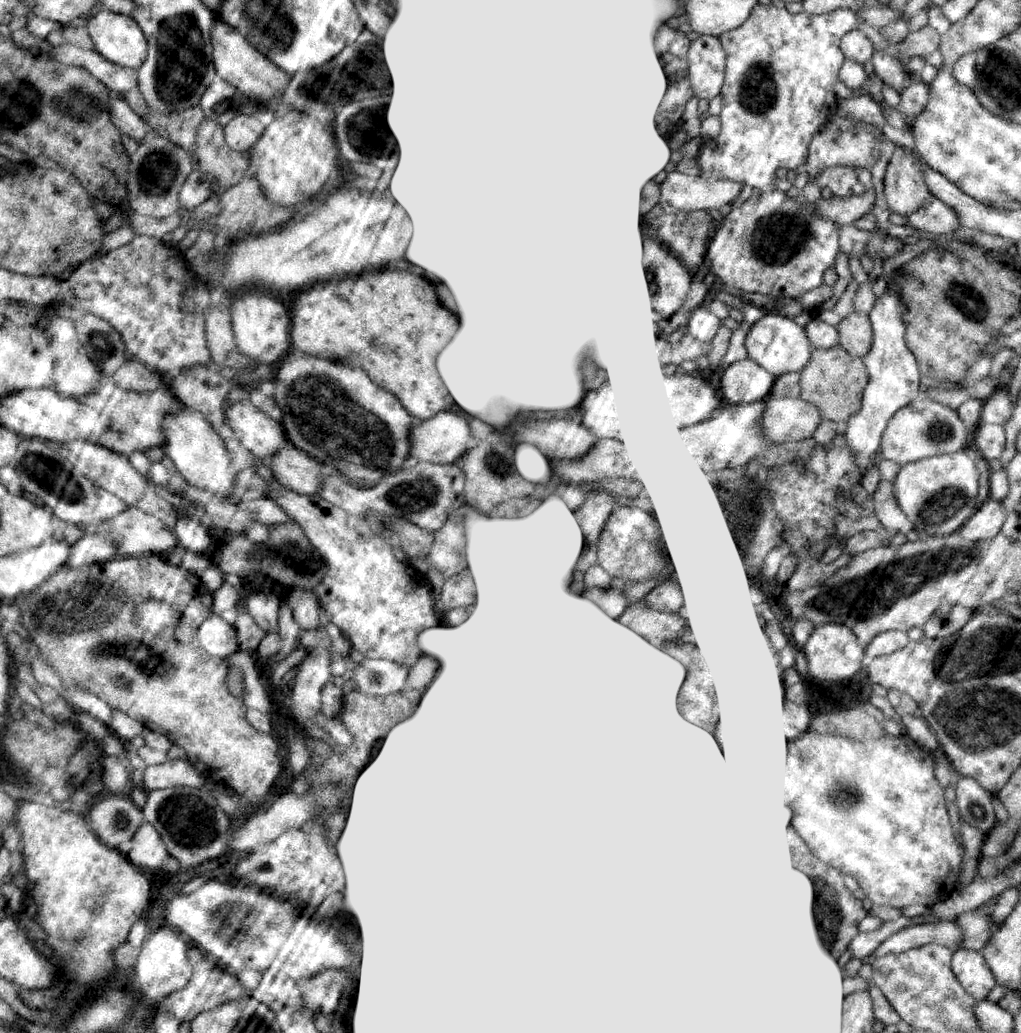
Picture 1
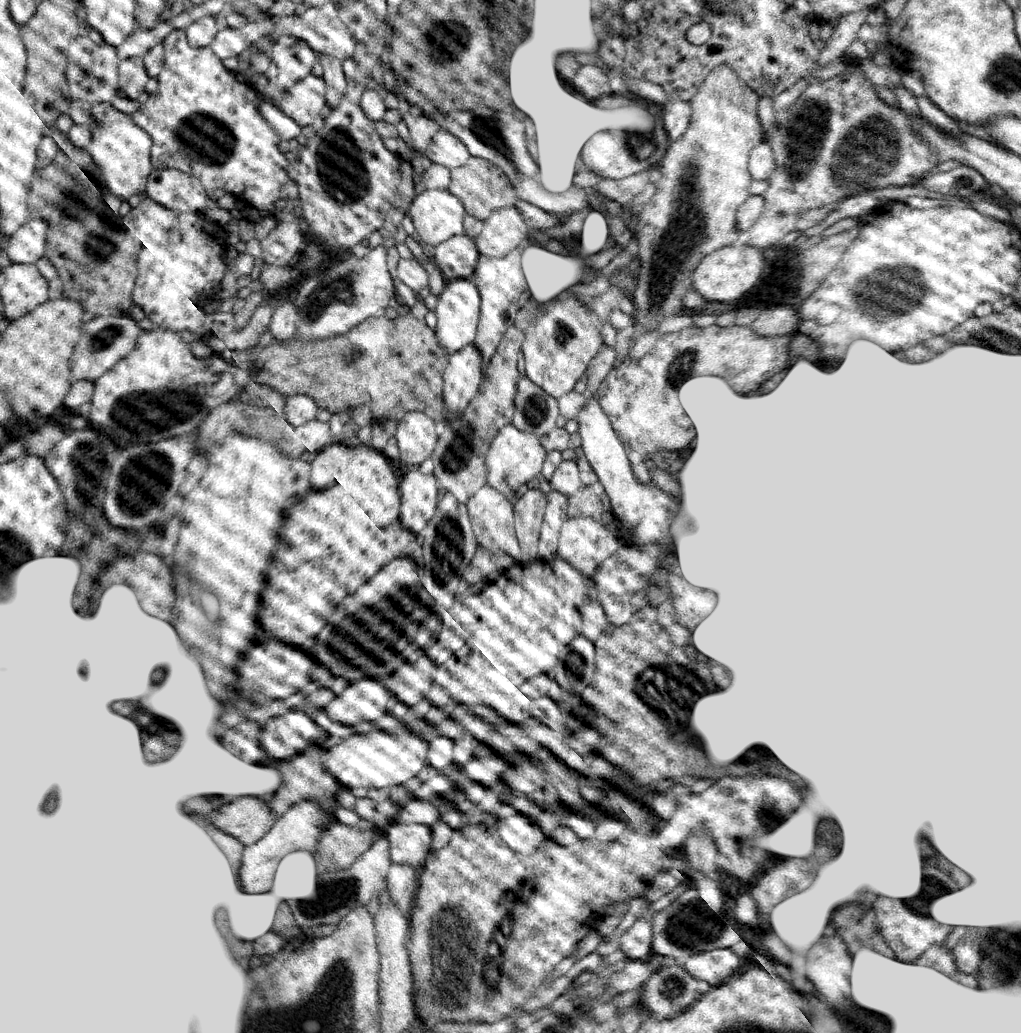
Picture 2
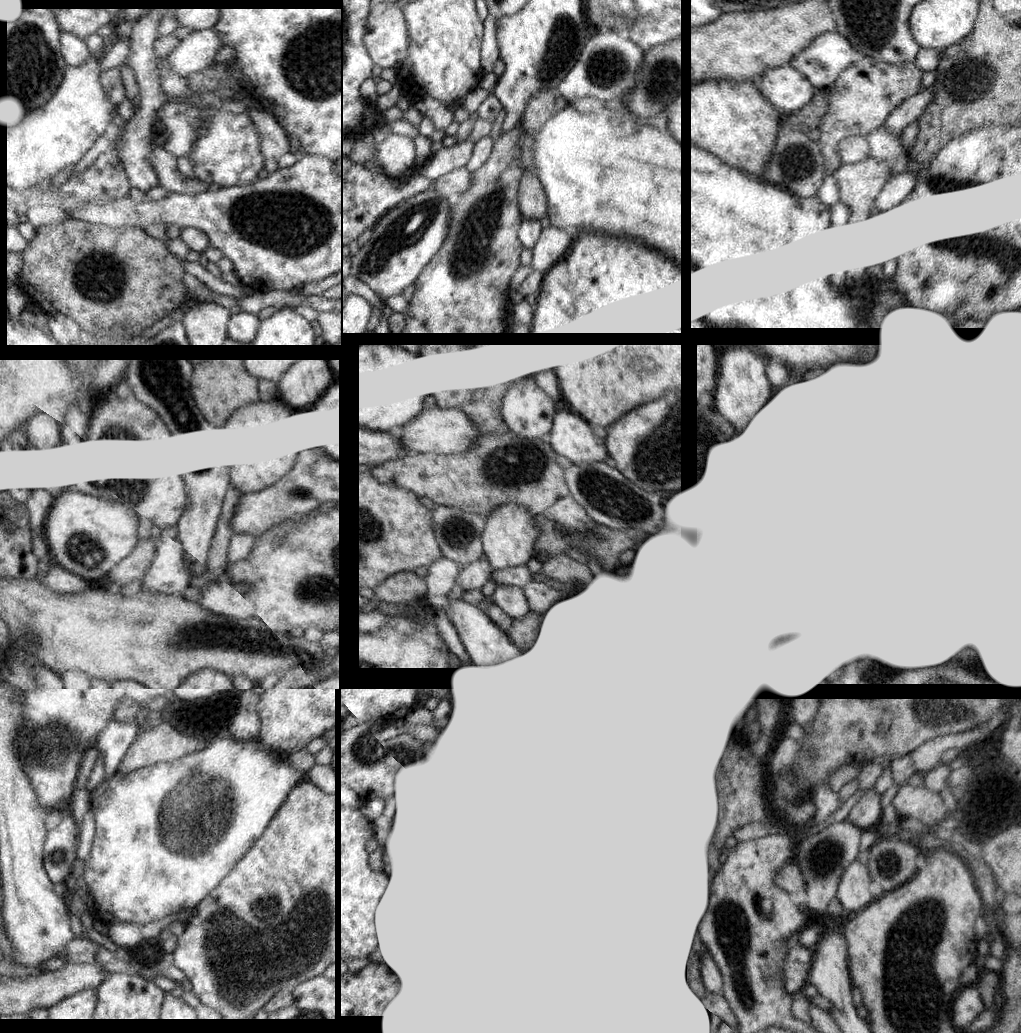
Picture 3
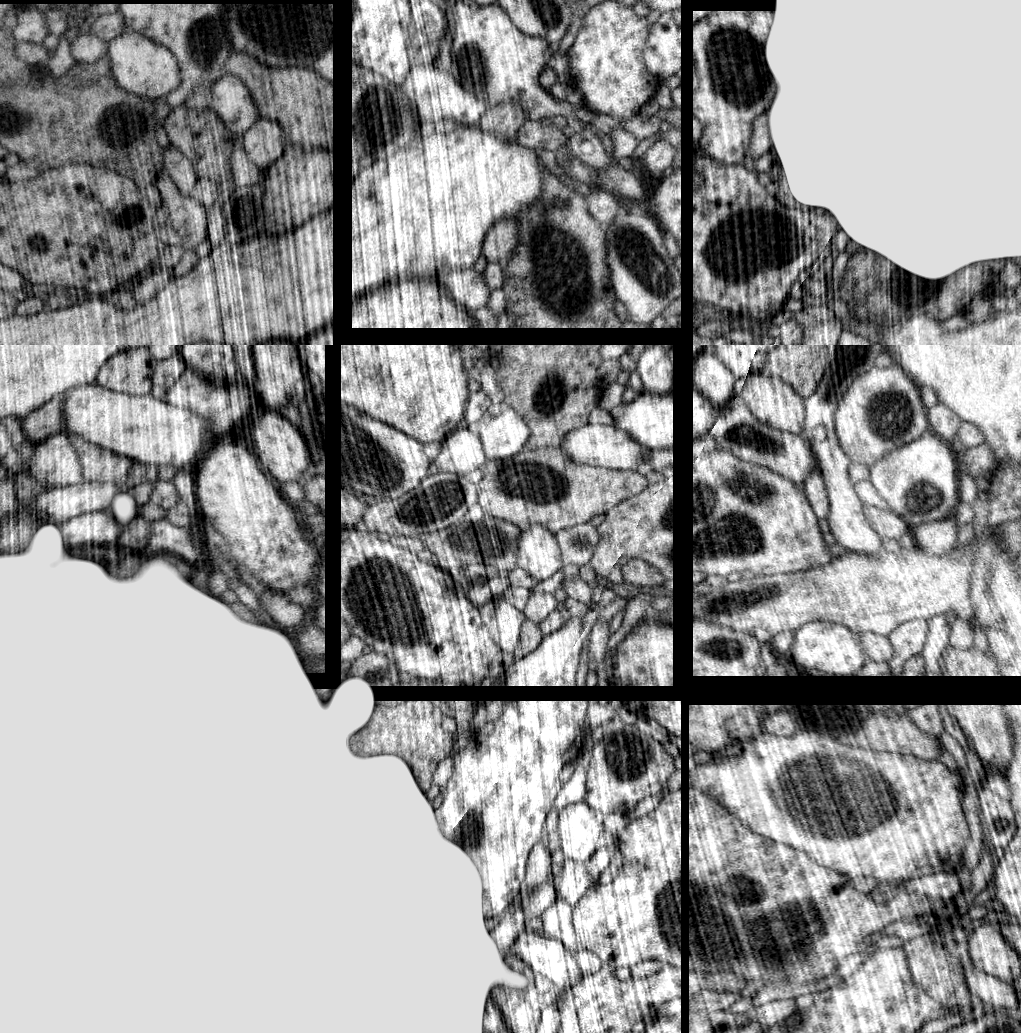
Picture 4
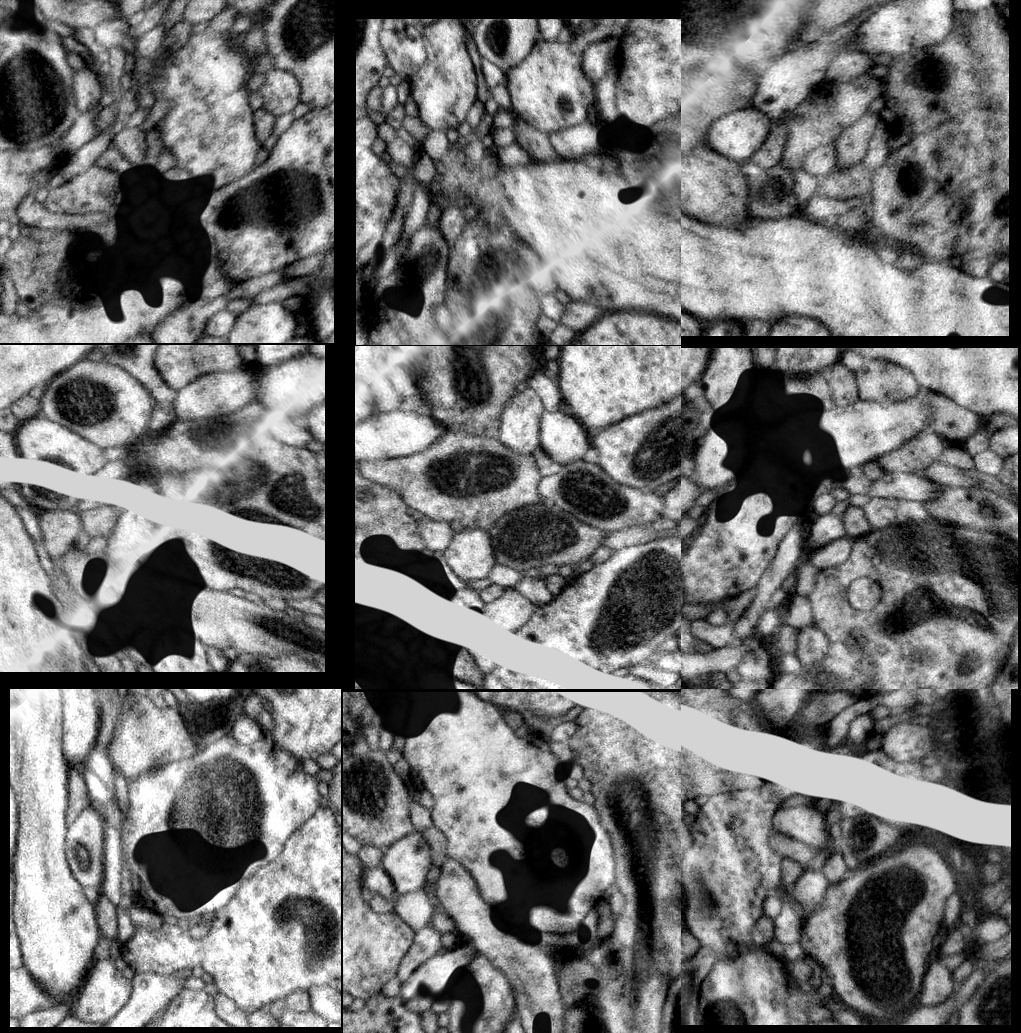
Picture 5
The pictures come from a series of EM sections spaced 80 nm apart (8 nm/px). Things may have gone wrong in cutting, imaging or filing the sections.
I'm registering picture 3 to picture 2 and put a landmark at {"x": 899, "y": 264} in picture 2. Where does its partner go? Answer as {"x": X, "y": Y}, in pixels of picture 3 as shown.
{"x": 162, "y": 817}

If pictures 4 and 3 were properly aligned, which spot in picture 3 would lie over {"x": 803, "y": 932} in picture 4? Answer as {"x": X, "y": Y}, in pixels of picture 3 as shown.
{"x": 228, "y": 958}

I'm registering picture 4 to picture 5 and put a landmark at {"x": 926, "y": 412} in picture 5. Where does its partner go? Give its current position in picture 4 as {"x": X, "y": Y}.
{"x": 83, "y": 406}

